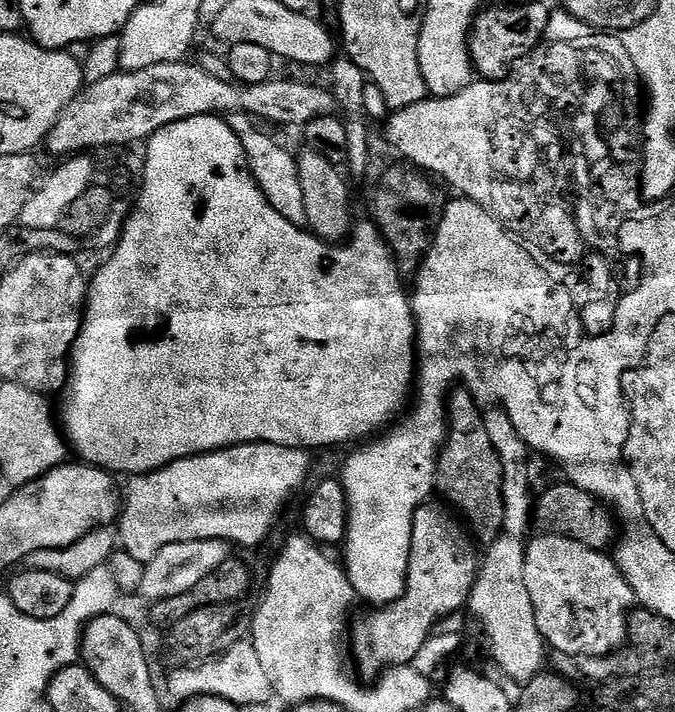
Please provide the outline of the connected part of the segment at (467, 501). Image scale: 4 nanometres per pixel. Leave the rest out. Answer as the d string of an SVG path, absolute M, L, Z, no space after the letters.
M457 387L446 403L448 434L436 464L435 491L441 492L465 516L463 519L475 541L487 546L503 530L502 462L498 462L498 452L490 442L490 434L486 434L481 405L467 388Z

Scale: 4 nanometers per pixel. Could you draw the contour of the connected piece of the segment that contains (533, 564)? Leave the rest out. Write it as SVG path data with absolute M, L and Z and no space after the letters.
M553 534L529 539L527 551L545 552L544 560L526 560L525 580L537 628L549 649L565 652L567 656L598 657L609 656L625 647L628 614L637 607L638 601L611 555Z

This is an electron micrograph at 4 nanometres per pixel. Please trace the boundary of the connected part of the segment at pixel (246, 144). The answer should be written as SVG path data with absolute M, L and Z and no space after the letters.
M243 112L231 113L227 117L227 122L234 130L234 134L238 134L238 142L242 142L242 146L246 150L248 169L252 171L252 177L258 182L262 194L266 194L270 206L274 206L274 210L278 210L278 214L282 214L282 218L286 218L286 222L299 228L305 227L306 206L302 199L302 182L298 182L296 156L288 153L274 137L259 132L255 128L257 125L254 123L253 117L245 116Z

